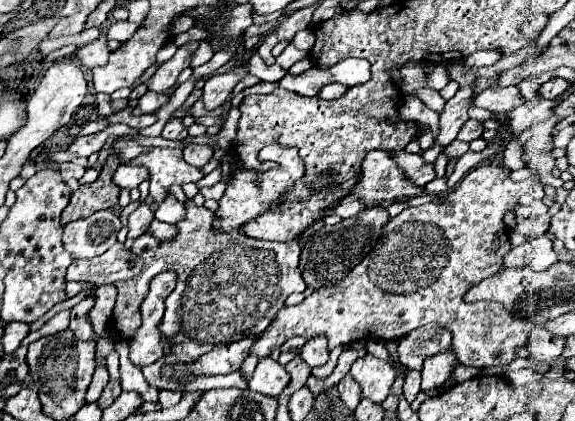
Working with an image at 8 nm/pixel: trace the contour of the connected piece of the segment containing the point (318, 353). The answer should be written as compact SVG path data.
M325 334L313 336L307 340L307 344L301 350L301 358L307 362L307 366L321 366L327 362L329 356L329 346L327 346L327 338Z

